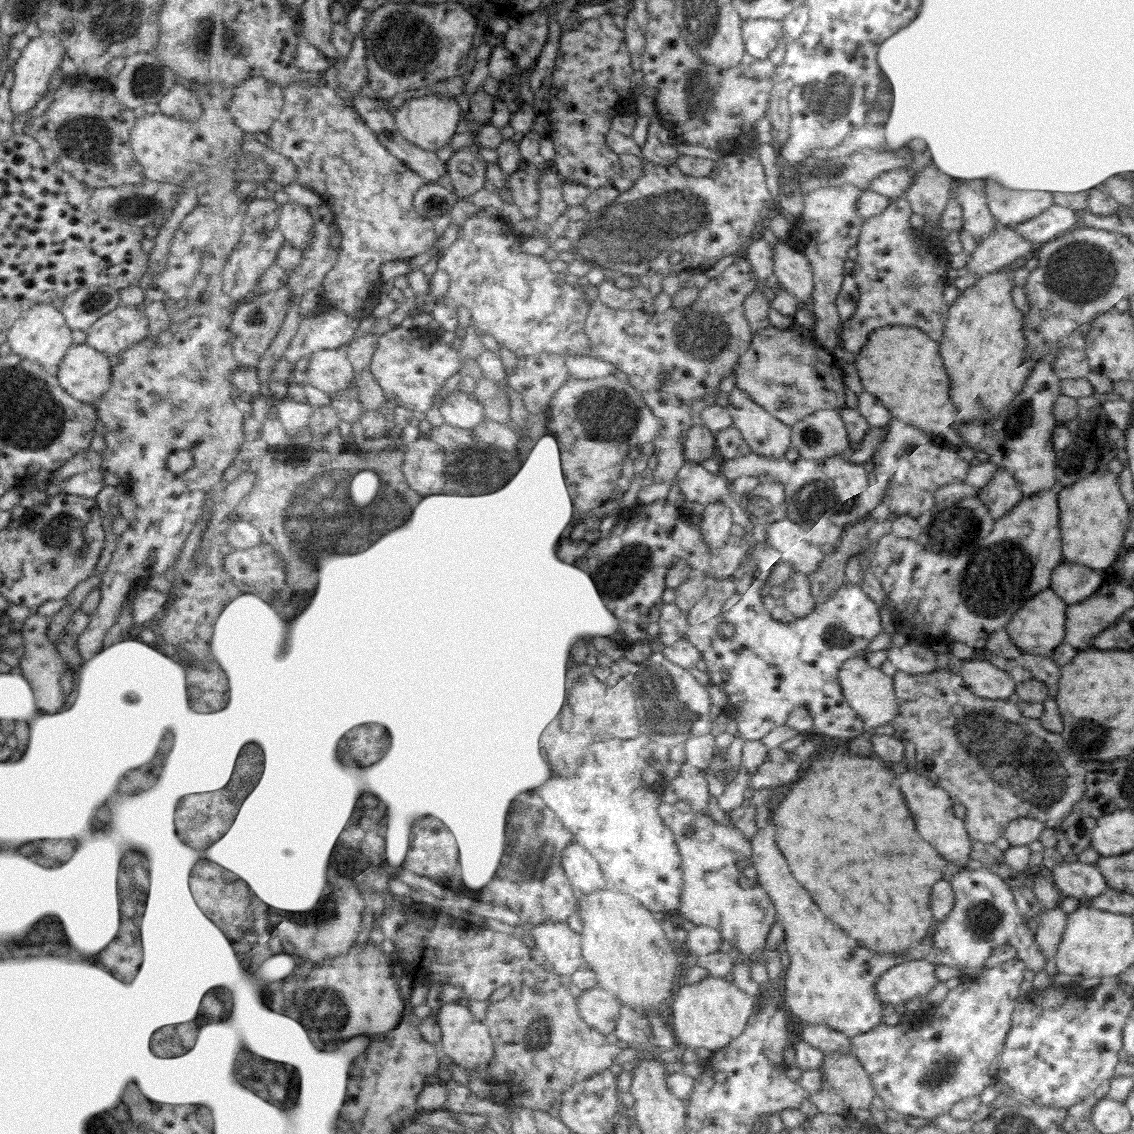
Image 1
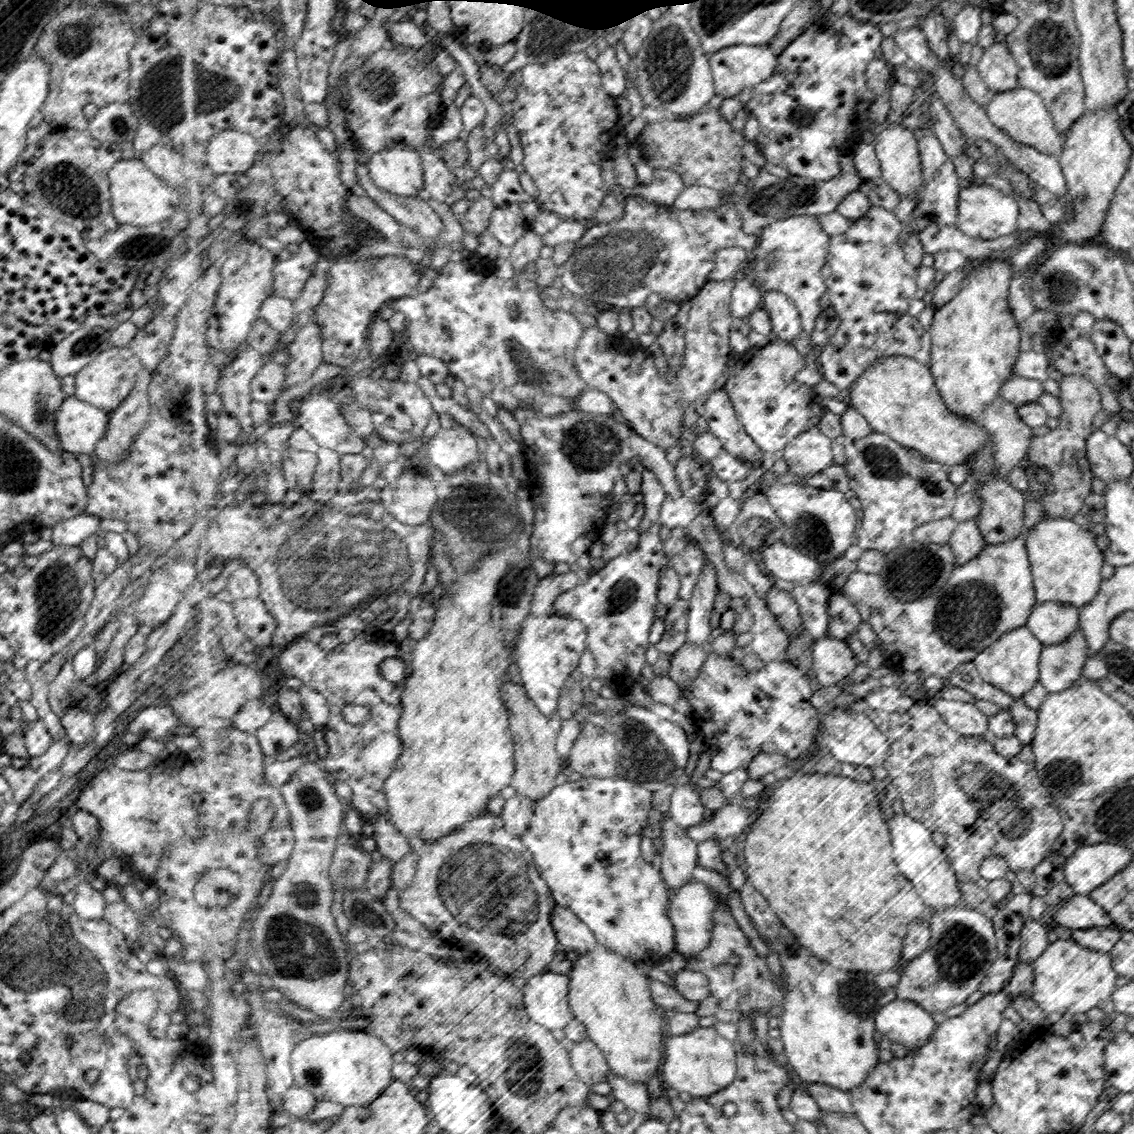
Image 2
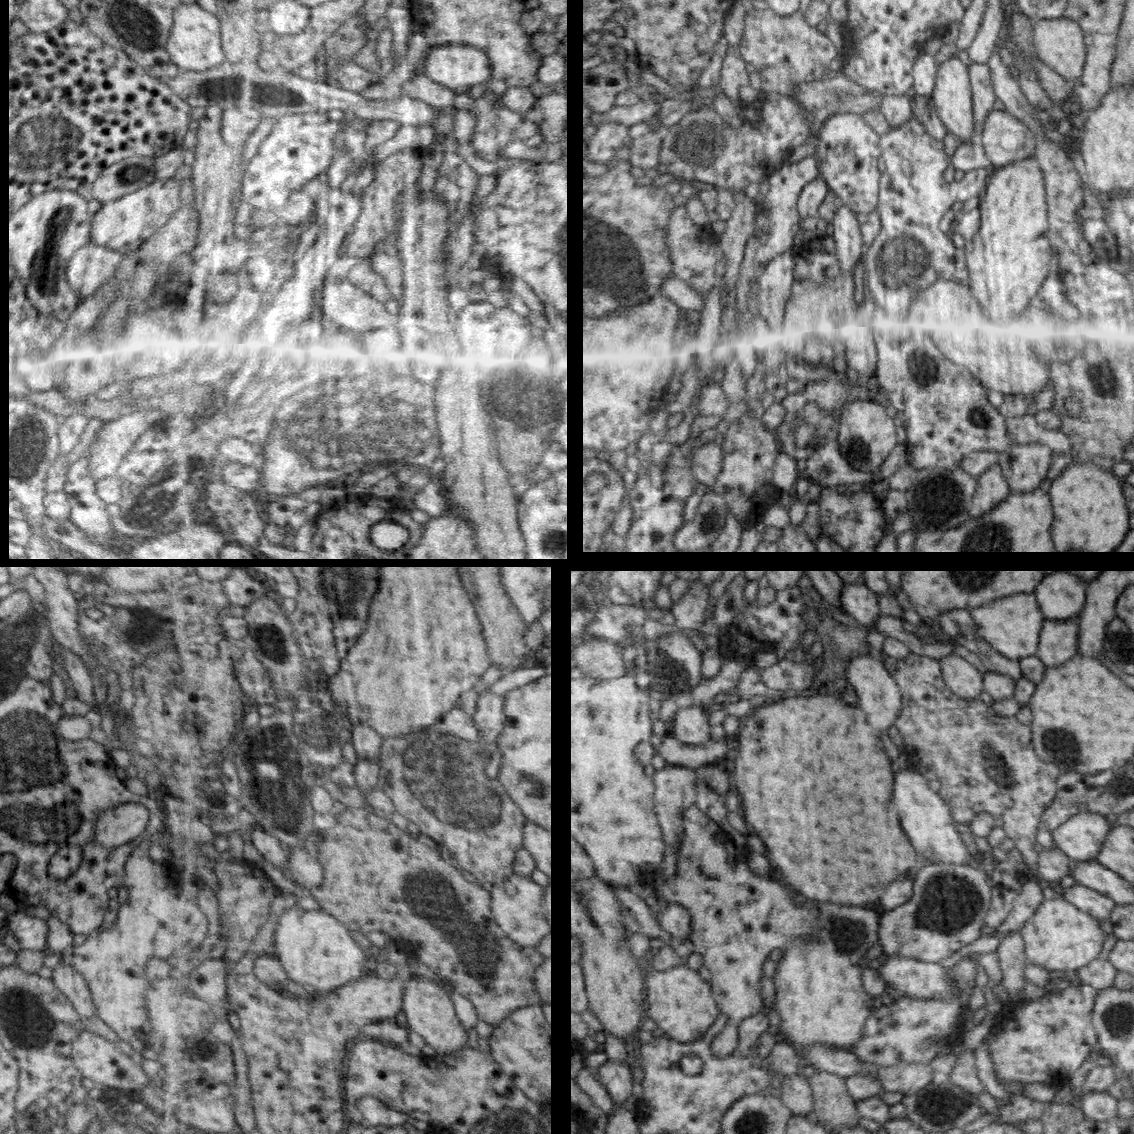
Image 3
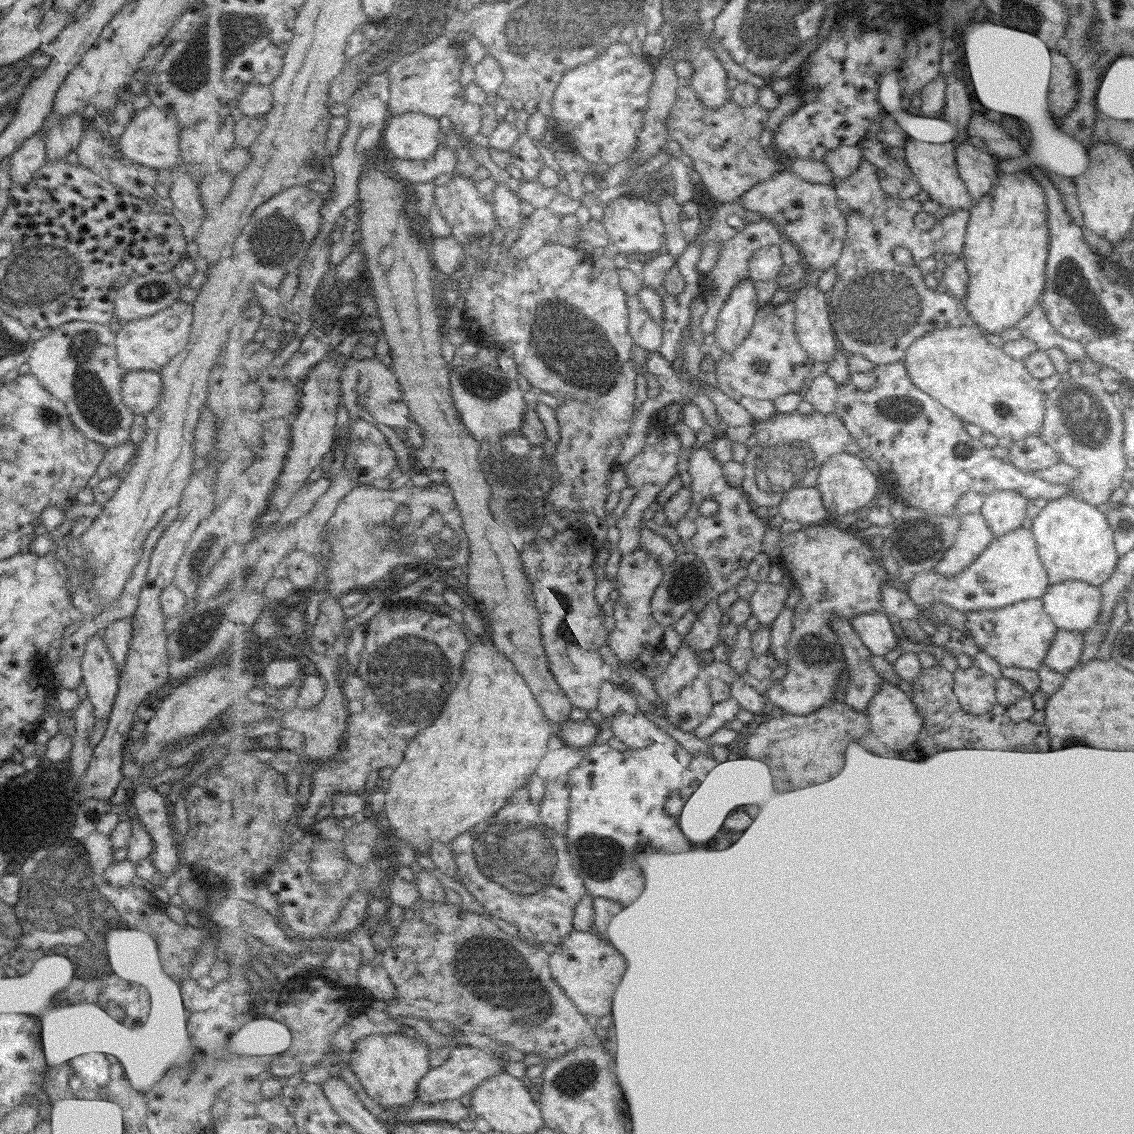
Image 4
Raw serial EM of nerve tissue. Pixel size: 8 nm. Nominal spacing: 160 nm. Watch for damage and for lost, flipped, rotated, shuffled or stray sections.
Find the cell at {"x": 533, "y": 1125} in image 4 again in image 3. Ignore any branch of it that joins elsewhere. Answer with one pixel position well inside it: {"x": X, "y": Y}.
{"x": 430, "y": 1011}

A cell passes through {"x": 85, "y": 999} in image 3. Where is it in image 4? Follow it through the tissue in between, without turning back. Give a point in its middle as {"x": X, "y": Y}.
{"x": 125, "y": 1100}

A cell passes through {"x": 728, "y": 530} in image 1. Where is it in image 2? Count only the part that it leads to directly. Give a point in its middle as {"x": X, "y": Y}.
{"x": 700, "y": 632}

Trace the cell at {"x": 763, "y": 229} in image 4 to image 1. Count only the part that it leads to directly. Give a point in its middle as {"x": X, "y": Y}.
{"x": 674, "y": 358}

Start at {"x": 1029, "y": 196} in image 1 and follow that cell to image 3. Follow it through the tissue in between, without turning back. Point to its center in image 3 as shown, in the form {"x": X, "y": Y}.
{"x": 1004, "y": 140}

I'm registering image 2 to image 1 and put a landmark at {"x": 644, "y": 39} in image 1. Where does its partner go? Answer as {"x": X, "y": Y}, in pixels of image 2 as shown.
{"x": 615, "y": 70}

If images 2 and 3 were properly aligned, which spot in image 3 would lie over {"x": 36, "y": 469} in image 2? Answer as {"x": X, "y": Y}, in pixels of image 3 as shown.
{"x": 22, "y": 306}

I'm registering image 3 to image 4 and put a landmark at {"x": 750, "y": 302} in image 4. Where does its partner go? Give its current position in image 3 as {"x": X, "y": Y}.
{"x": 796, "y": 241}

